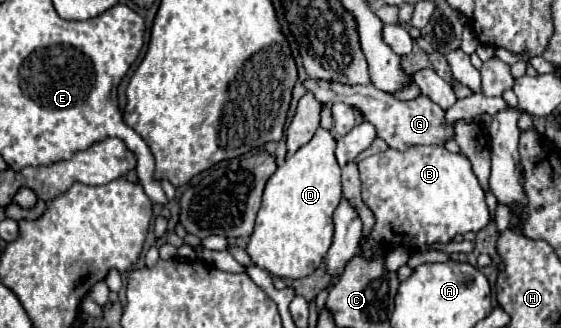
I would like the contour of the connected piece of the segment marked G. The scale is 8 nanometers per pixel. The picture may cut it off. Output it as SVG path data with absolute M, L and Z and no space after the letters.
M306 79L304 87L314 93L320 103L346 103L362 111L366 121L370 121L378 137L388 143L388 147L406 151L412 145L444 145L448 139L454 139L454 123L446 123L442 109L432 103L426 95L418 95L412 101L400 101L392 93L376 89L372 83L368 85L344 85L324 79Z

